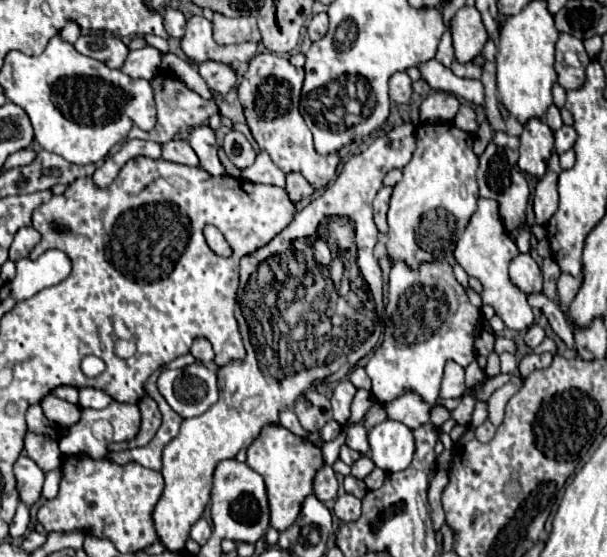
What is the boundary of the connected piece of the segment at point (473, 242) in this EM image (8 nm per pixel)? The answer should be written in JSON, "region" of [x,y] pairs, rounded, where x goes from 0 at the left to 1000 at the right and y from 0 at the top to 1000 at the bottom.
{"region":[[[789,355],[789,373],[779,384],[773,406],[766,409],[763,424],[753,434],[750,463],[759,474],[759,481],[786,499],[796,510],[796,546],[806,546],[815,553],[815,564],[832,578],[842,592],[868,592],[878,582],[878,557],[868,546],[868,531],[842,506],[835,478],[839,470],[855,456],[848,434],[835,424],[835,413],[829,409],[829,399],[822,391],[822,366],[809,355]]]}

